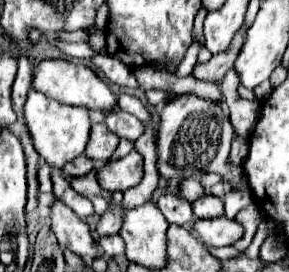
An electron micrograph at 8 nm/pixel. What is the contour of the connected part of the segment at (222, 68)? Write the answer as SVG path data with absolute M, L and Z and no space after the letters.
M242 26L238 30L238 34L232 38L232 44L230 44L228 50L224 50L220 54L214 54L210 58L210 62L206 62L206 64L196 64L192 74L200 80L210 80L214 84L220 82L224 78L224 74L234 66L240 50L244 46L244 40L246 40L246 26Z

